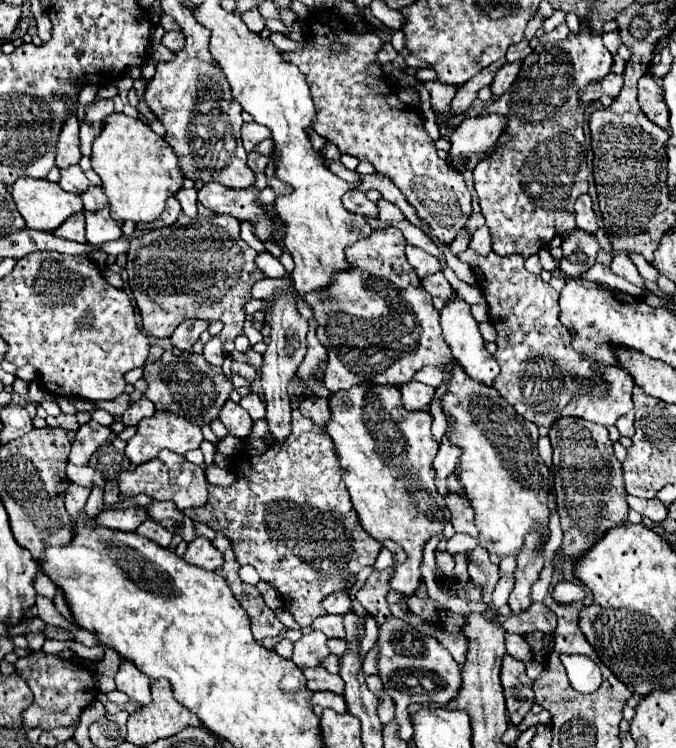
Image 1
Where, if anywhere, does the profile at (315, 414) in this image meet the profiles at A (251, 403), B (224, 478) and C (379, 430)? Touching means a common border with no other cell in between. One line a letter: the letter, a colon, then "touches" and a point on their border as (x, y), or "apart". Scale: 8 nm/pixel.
A: apart
B: apart
C: touches (331, 413)

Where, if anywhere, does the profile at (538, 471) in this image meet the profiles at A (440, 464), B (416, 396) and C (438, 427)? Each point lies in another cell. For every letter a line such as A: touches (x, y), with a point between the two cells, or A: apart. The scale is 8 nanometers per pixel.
A: touches (458, 448)
B: touches (433, 395)
C: touches (444, 416)

